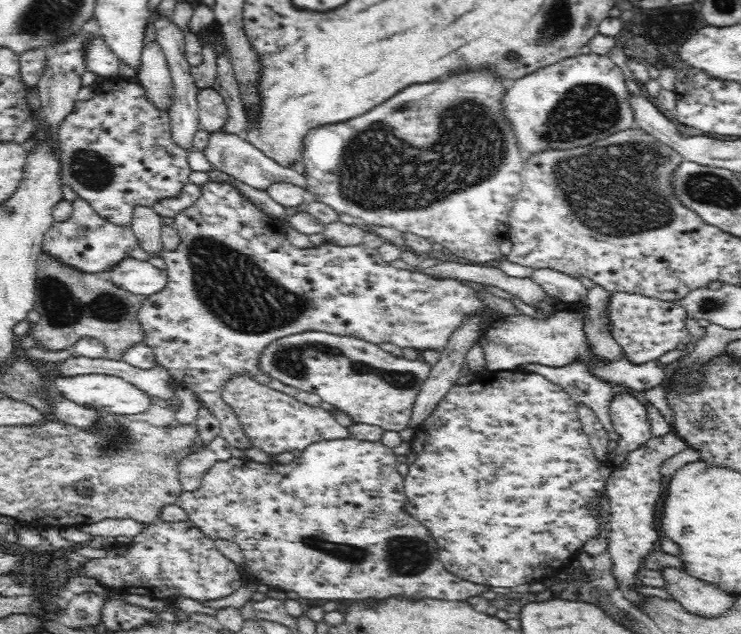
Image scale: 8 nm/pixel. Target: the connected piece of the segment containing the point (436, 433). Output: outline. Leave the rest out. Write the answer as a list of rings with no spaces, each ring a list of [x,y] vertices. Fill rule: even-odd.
[[[518,370],[488,371],[474,379],[470,386],[452,386],[447,394],[439,400],[438,406],[420,424],[422,430],[414,429],[414,452],[416,462],[410,466],[410,474],[406,476],[407,503],[404,508],[412,517],[430,531],[435,544],[438,545],[438,560],[445,570],[450,571],[462,580],[473,582],[475,585],[487,587],[502,587],[512,589],[514,586],[534,582],[526,578],[544,578],[552,576],[560,564],[546,564],[546,562],[568,562],[576,552],[580,552],[584,544],[598,534],[598,522],[588,510],[588,500],[604,492],[605,476],[599,472],[600,463],[596,459],[596,451],[590,443],[590,437],[584,431],[578,416],[578,402],[568,394],[559,384],[550,382],[541,374],[526,373]]]

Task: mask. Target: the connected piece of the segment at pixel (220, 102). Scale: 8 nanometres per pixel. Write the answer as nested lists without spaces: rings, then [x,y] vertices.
[[[202,87],[197,94],[197,103],[201,129],[208,130],[210,133],[222,130],[228,118],[227,104],[218,89]]]

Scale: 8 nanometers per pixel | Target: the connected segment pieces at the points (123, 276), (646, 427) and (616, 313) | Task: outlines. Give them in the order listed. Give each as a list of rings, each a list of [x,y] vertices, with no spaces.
[[[124,258],[107,275],[118,288],[140,295],[158,294],[158,290],[162,290],[167,282],[166,272],[136,258]]]
[[[629,394],[616,396],[610,404],[613,430],[620,438],[617,449],[607,456],[617,466],[625,461],[626,454],[638,450],[638,446],[650,438],[651,426],[645,405]]]
[[[615,291],[610,296],[608,315],[610,315],[614,338],[624,347],[627,361],[632,365],[643,365],[674,350],[678,344],[687,345],[695,341],[685,327],[685,318],[688,317],[685,309],[676,301],[633,292]]]

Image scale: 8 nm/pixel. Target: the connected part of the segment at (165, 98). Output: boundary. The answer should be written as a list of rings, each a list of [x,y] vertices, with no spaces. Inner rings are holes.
[[[155,40],[144,46],[141,53],[141,67],[138,68],[134,81],[144,87],[149,102],[157,110],[170,113],[174,106],[174,79],[166,54],[162,46]]]

